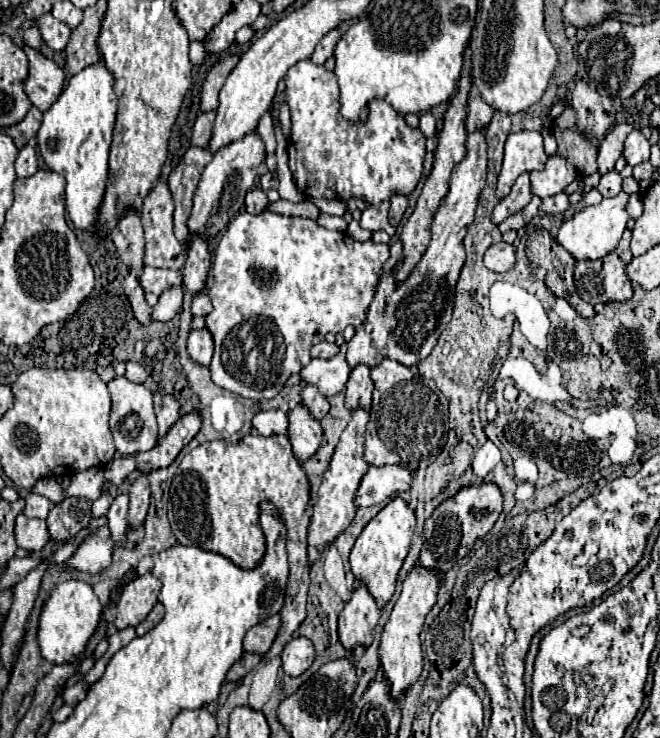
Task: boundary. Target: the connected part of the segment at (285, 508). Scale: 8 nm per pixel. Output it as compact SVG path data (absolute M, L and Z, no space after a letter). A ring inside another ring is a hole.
M248 434L238 444L228 444L224 440L204 442L182 458L178 470L180 474L170 486L168 504L168 520L176 540L184 546L198 546L222 554L244 570L256 568L266 552L266 538L260 526L260 504L270 502L276 506L276 516L282 518L288 530L286 552L290 564L286 600L280 614L282 628L266 654L268 658L278 656L306 618L310 586L310 564L306 554L306 532L310 526L306 508L310 500L310 482L292 454L288 436L276 434L264 438L260 434Z

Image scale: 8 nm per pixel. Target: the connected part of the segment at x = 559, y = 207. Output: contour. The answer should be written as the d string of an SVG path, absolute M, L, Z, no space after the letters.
M562 192L562 194L556 194L556 196L544 198L540 210L544 214L562 214L562 212L568 210L568 196Z

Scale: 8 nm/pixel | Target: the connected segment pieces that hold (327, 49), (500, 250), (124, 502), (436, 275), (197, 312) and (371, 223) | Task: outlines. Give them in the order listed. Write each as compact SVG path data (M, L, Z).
M332 30L332 34L326 34L320 42L318 42L318 46L316 46L316 50L314 50L314 54L312 54L312 62L314 64L324 64L330 56L332 56L332 52L334 52L334 46L336 46L336 42L338 42L338 30Z
M506 242L492 244L492 246L486 250L484 264L486 264L486 268L490 268L492 272L508 272L508 270L514 266L514 246L510 246L510 244L506 244Z
M120 494L114 498L106 518L108 518L108 528L112 532L112 540L118 544L118 546L126 546L126 548L134 548L132 542L128 542L126 538L126 512L128 512L128 496L126 494Z
M474 130L466 138L466 156L452 170L450 192L440 204L436 218L430 226L430 246L424 252L422 260L416 264L414 272L402 282L394 282L394 272L388 272L378 286L378 292L368 308L368 318L362 326L356 328L354 338L348 342L346 364L354 368L356 364L376 366L384 358L392 358L404 366L420 364L436 346L438 336L442 334L448 318L452 316L452 294L456 280L464 266L464 246L462 240L466 230L474 222L474 210L478 206L480 192L486 186L488 172L488 146L486 132Z
M200 292L194 296L190 310L194 316L206 316L212 312L212 304L210 304L210 298L206 296L206 292Z
M382 202L380 206L372 206L372 208L366 208L366 210L362 210L362 218L360 218L360 226L364 228L364 230L370 230L370 232L374 232L374 230L384 230L384 232L388 232L390 236L394 236L394 228L390 226L390 222L388 222L388 202Z

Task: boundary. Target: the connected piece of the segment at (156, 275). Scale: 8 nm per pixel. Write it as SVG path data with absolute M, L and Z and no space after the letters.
M144 268L140 284L146 292L160 296L168 288L182 286L182 272L180 270L162 270L162 268Z

